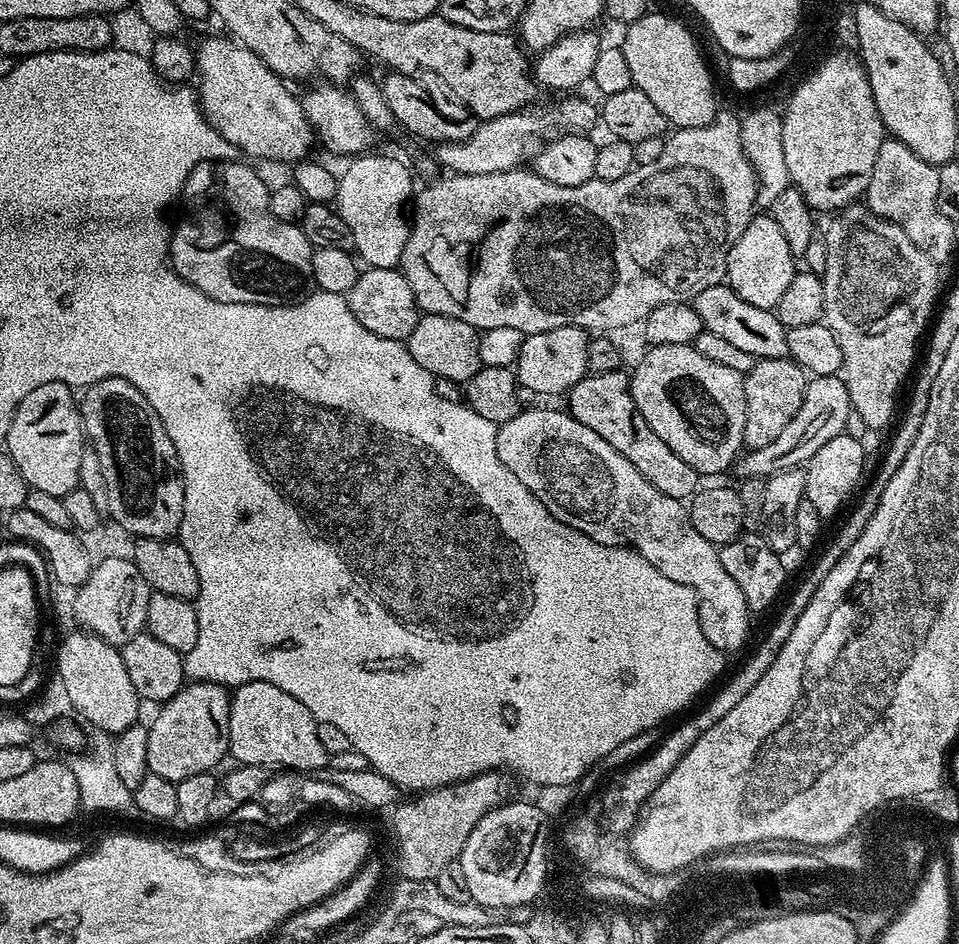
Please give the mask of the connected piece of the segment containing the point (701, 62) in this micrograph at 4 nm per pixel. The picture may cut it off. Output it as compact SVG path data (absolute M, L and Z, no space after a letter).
M647 12L625 29L620 47L629 63L633 85L649 95L675 129L698 129L713 123L718 105L712 76L691 32L676 18Z

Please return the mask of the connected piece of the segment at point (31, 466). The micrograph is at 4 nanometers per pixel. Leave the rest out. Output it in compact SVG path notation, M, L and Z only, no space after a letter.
M46 382L46 386L38 386L38 390L30 390L30 394L26 394L26 398L22 398L22 402L10 422L6 451L14 462L14 466L18 466L18 470L29 488L64 497L66 494L70 494L70 490L80 487L78 469L82 463L82 450L86 446L86 437L77 397L75 400L72 396L75 396L73 389L68 385L62 382Z

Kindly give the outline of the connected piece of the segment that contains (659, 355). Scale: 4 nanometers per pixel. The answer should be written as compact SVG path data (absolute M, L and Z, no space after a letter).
M691 344L658 346L657 348L649 347L647 351L648 353L637 362L636 369L631 369L630 379L632 382L632 397L642 414L642 418L646 418L650 430L654 430L654 434L658 434L658 438L662 438L662 442L666 442L666 446L670 446L670 450L674 450L674 454L678 454L678 458L682 458L682 462L686 462L686 466L694 466L694 470L700 473L701 477L716 476L719 472L726 471L731 464L733 467L744 448L744 431L746 430L744 376L741 373L730 370L727 366L718 366L718 362L710 362L710 358L698 354L698 350Z

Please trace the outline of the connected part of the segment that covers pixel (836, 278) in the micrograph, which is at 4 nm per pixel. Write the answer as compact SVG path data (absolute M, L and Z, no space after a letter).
M863 203L841 208L829 220L832 221L828 229L822 232L826 246L826 270L822 273L826 294L823 323L834 330L834 338L838 338L838 346L842 346L842 379L850 394L853 413L862 418L865 429L884 428L888 423L891 425L897 415L896 395L900 392L900 383L909 379L918 360L916 343L919 340L921 343L933 319L942 292L940 272L936 269L937 261L914 246L904 230L874 214Z

